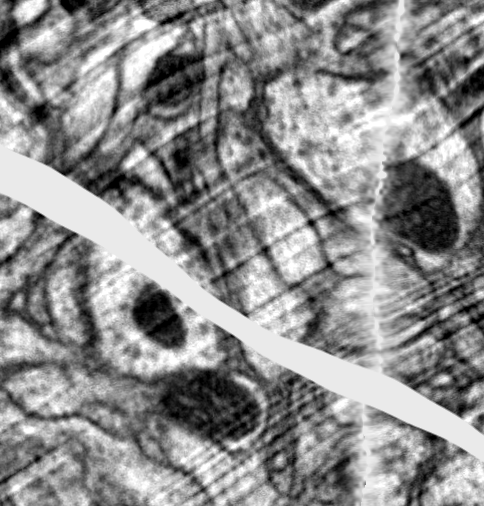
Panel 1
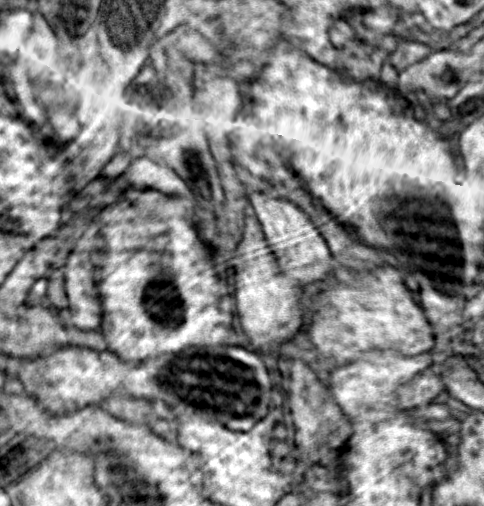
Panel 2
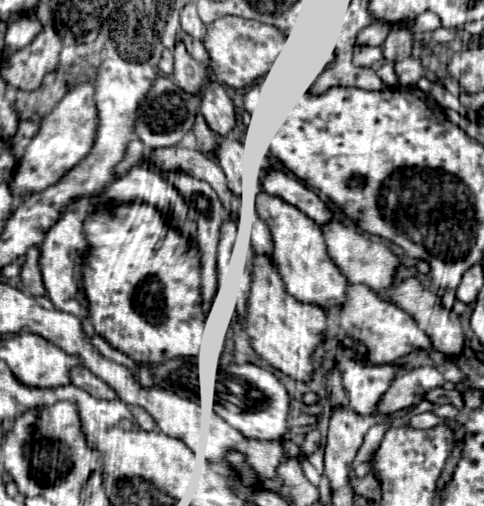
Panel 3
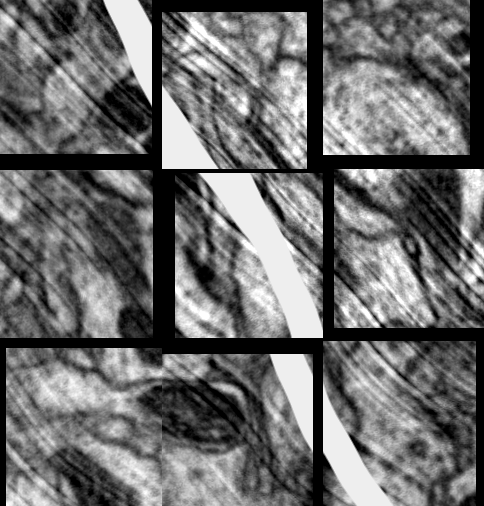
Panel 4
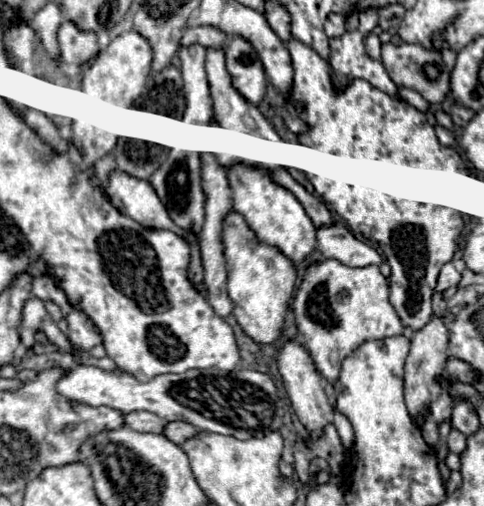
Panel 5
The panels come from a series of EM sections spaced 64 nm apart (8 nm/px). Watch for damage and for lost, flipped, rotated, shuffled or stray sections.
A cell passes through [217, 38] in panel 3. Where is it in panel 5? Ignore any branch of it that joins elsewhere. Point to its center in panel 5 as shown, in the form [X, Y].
[279, 20]

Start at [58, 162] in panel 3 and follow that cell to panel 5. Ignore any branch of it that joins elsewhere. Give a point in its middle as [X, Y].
[116, 78]

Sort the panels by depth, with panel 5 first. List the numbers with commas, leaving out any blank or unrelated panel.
5, 4, 2, 1, 3

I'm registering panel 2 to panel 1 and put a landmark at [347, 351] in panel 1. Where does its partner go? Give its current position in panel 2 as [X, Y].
[337, 361]

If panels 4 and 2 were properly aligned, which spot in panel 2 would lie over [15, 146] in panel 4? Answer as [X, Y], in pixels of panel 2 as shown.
[57, 178]

